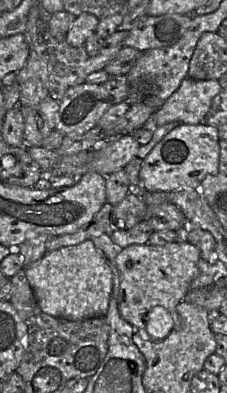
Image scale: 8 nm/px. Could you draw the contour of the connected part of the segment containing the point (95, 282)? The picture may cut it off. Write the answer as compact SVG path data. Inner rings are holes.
M92 240L47 252L39 261L24 269L44 313L65 320L105 317L113 287L112 271Z

